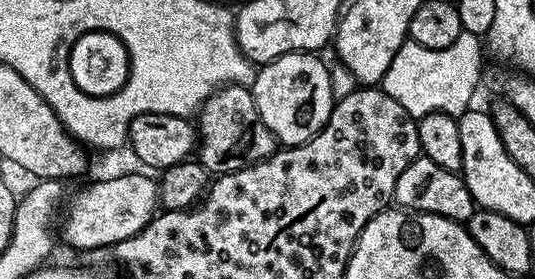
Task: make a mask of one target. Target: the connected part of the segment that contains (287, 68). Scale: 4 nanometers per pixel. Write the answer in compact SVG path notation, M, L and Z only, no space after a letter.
M314 52L285 54L265 63L252 79L258 118L274 133L283 147L299 146L316 137L324 128L335 104L328 66Z

